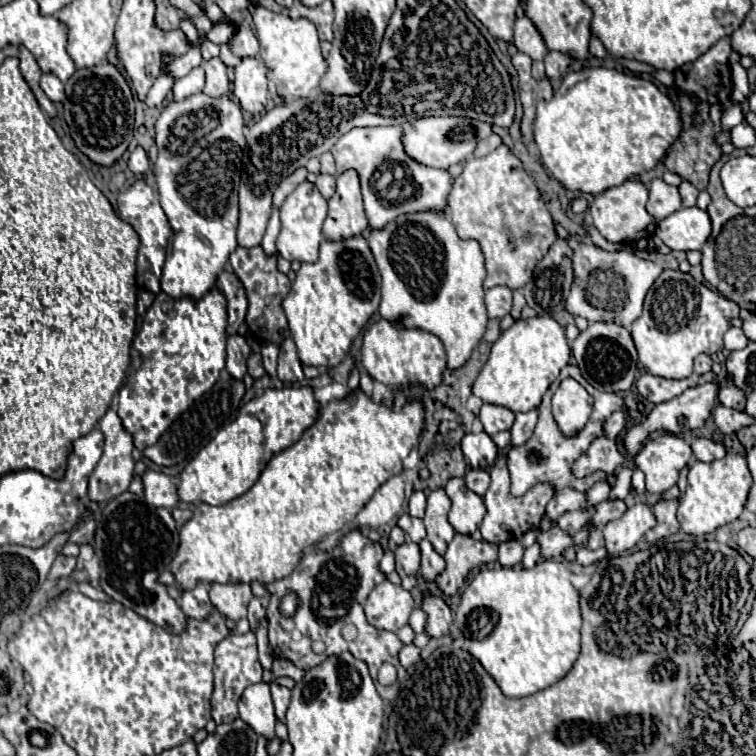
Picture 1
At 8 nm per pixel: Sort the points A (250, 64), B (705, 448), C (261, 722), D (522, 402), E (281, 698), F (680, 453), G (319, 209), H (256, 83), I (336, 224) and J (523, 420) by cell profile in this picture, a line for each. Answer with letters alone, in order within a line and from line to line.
A H
B
C
D
E
F
G
I
J

